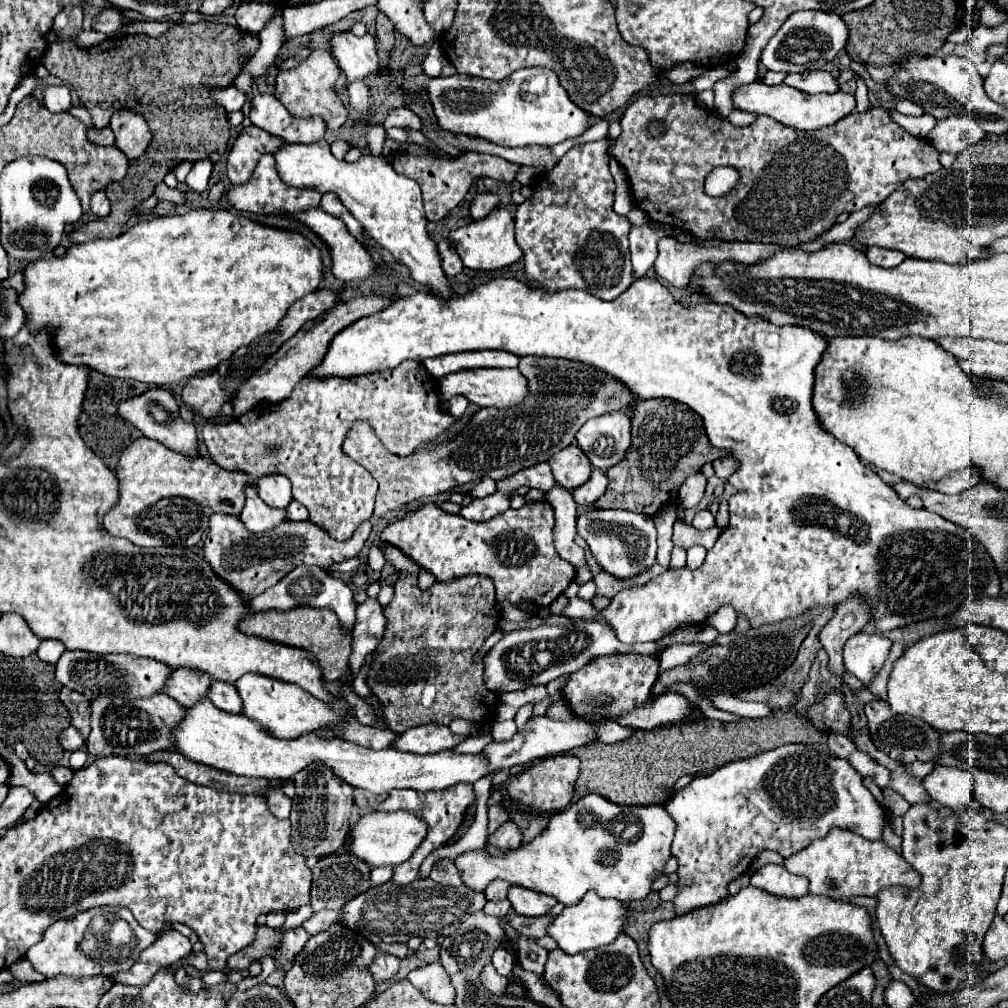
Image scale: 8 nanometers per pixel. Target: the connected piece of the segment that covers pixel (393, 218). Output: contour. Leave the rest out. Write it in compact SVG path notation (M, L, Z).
M320 139L318 143L284 143L276 153L274 153L274 161L276 161L276 169L278 175L284 183L292 185L292 187L310 187L310 189L318 189L320 193L336 193L342 201L342 205L364 225L366 233L384 249L388 249L400 263L404 263L410 271L412 277L430 287L432 293L440 295L442 299L448 299L452 295L452 287L440 267L440 255L436 249L436 243L428 237L426 233L426 217L424 217L424 209L422 209L422 197L420 197L420 187L414 179L402 177L398 175L392 165L384 159L384 157L372 157L372 155L362 155L356 163L348 163L348 161L338 161L332 153L330 153L330 145L326 143L326 139Z

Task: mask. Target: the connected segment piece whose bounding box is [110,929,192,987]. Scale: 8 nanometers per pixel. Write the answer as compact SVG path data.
M168 929L166 933L158 935L154 945L150 945L146 951L142 951L138 961L128 971L118 973L110 979L114 983L122 983L122 985L136 985L136 987L146 985L158 969L184 959L190 953L190 949L192 949L192 945L190 945L188 937L180 935L178 931Z

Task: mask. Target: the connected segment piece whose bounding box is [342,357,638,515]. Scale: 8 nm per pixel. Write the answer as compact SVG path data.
M522 357L518 371L528 381L528 395L522 403L518 403L518 407L504 407L504 409L484 407L470 417L464 431L460 431L452 441L446 441L446 443L440 443L434 447L426 447L426 449L418 449L418 451L414 451L414 455L408 455L408 457L398 457L398 455L386 451L384 445L380 443L380 439L374 435L372 427L366 421L358 421L354 425L354 429L350 429L350 435L346 435L346 439L342 443L342 451L346 451L346 455L350 459L354 459L362 467L366 467L372 473L372 477L378 481L380 489L376 493L374 513L388 515L390 511L398 511L414 501L420 501L422 497L432 497L438 493L452 491L454 487L464 485L468 481L476 481L486 475L494 481L500 481L522 469L544 463L552 455L562 451L564 447L572 445L576 431L588 419L600 417L608 411L620 411L638 399L634 393L626 391L626 387L622 387L622 383L618 383L618 379L610 379L610 375L602 375L602 371L594 371L594 367L586 367L586 363L574 363L568 359L552 359L552 357Z

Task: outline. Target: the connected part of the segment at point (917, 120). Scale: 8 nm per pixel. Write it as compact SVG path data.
M890 109L890 119L892 117L900 127L904 127L910 135L916 135L916 137L926 137L932 131L932 127L936 125L936 119L926 113L920 117L908 117L908 115L900 115L894 109Z

